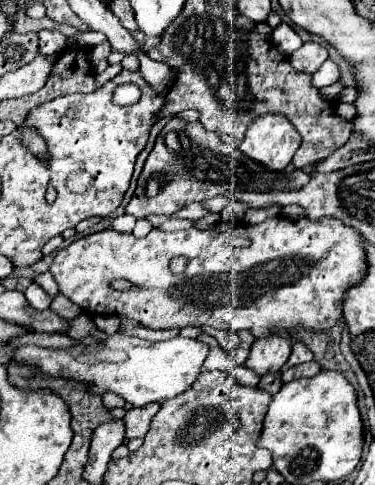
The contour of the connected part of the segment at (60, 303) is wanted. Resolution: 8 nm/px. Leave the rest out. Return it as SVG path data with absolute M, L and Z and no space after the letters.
M56 294L54 296L54 300L52 300L52 306L50 306L58 316L62 316L62 318L66 318L66 320L74 320L78 314L82 314L80 310L78 310L78 306L74 304L74 302L70 302L66 296L62 296L62 294Z

